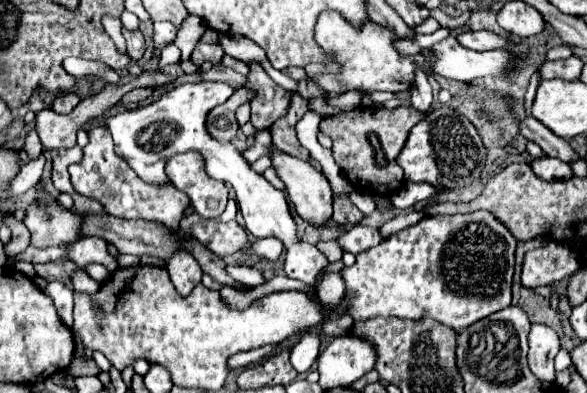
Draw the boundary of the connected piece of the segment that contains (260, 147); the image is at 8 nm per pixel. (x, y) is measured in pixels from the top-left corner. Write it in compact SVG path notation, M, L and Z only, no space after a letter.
M258 129L256 131L256 137L254 137L254 143L250 149L244 151L244 157L246 161L254 163L256 159L268 155L272 151L272 139L270 139L270 131L268 129Z

